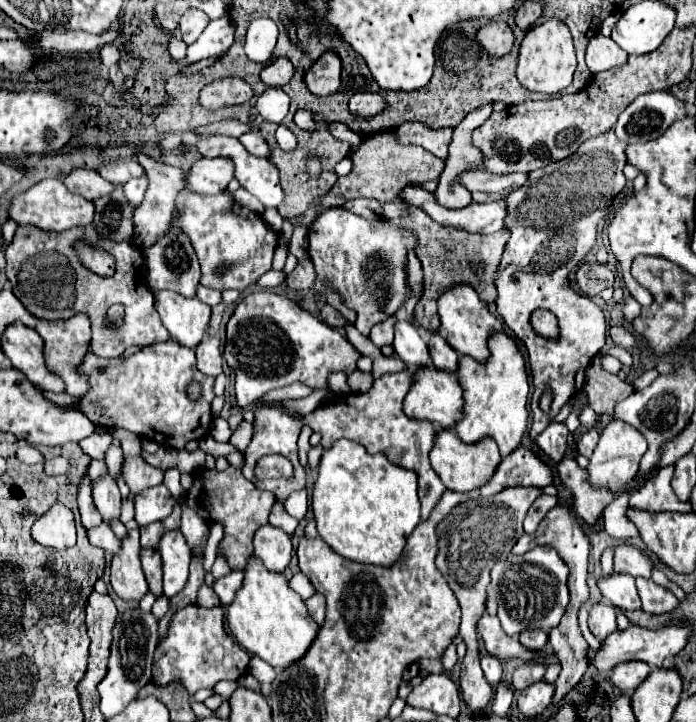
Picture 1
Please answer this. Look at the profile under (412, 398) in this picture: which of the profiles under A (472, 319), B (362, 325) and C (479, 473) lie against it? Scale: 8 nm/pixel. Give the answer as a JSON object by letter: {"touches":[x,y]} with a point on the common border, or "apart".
{"A":"apart","B":"apart","C":{"touches":[446,428]}}

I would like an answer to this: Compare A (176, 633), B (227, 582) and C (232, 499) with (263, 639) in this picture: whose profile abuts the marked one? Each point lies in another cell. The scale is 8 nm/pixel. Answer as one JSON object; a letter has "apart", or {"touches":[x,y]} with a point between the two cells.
{"A":{"touches":[232,635]},"B":{"touches":[236,590]},"C":{"touches":[246,561]}}

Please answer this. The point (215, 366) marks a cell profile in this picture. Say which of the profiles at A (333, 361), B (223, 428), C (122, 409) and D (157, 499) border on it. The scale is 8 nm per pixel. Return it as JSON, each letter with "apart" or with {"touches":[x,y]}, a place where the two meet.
{"A":{"touches":[222,354]},"B":"apart","C":{"touches":[198,368]},"D":"apart"}

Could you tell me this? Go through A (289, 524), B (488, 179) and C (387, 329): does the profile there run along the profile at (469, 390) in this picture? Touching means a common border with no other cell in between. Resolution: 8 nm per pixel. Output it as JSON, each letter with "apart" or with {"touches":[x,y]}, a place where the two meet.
{"A":"apart","B":"apart","C":"apart"}

